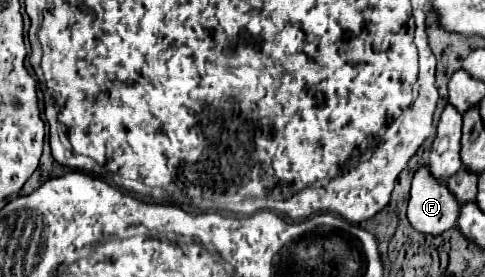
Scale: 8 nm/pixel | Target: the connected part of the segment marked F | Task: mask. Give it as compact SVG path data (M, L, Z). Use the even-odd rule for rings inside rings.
M420 166L412 178L408 200L408 220L422 234L442 234L456 224L460 204L452 198L448 186L430 174L428 166Z

